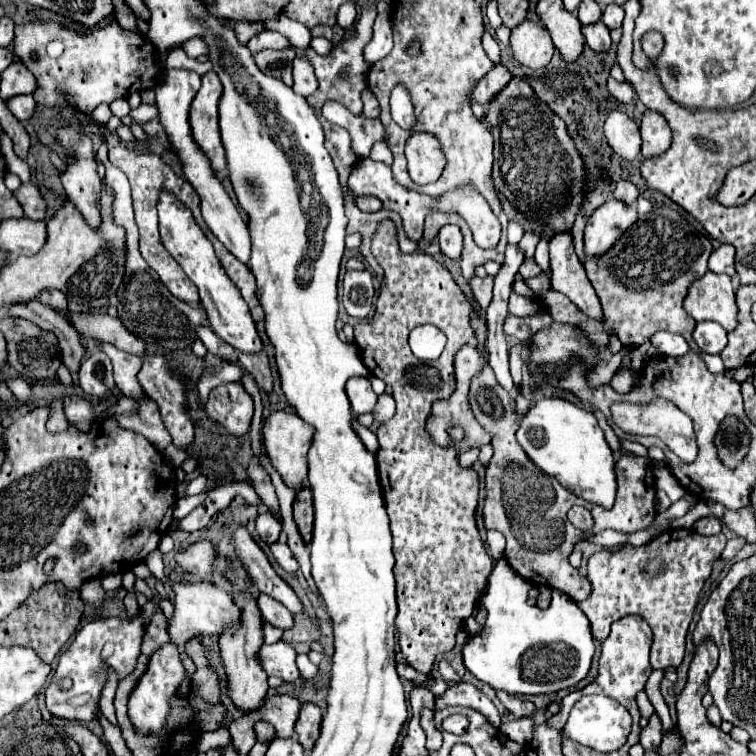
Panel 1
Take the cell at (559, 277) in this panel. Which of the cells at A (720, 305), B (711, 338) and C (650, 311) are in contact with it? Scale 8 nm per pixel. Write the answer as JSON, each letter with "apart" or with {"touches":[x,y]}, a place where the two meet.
{"A":"apart","B":"apart","C":{"touches":[572,301]}}

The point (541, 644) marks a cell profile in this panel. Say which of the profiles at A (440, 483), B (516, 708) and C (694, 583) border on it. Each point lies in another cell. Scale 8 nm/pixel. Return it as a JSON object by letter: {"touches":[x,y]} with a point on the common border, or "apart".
{"A":{"touches":[487,581]},"B":{"touches":[511,693]},"C":{"touches":[587,619]}}

